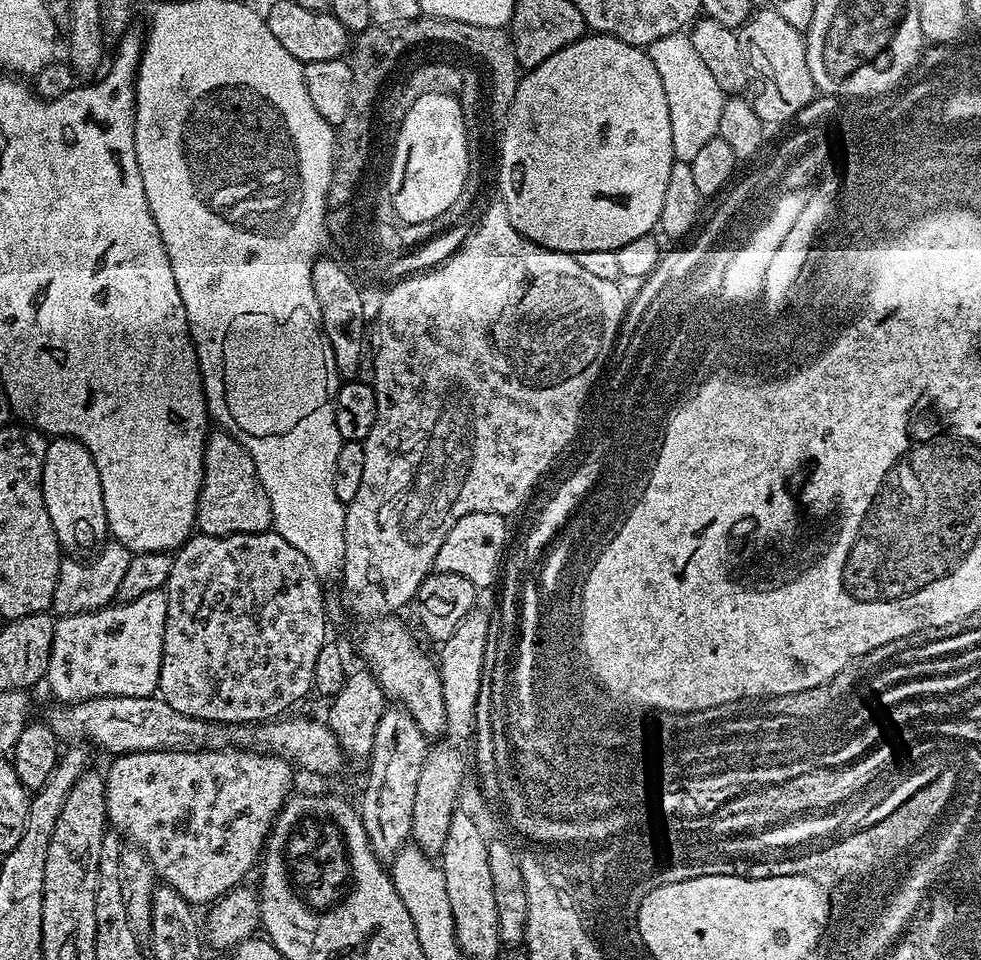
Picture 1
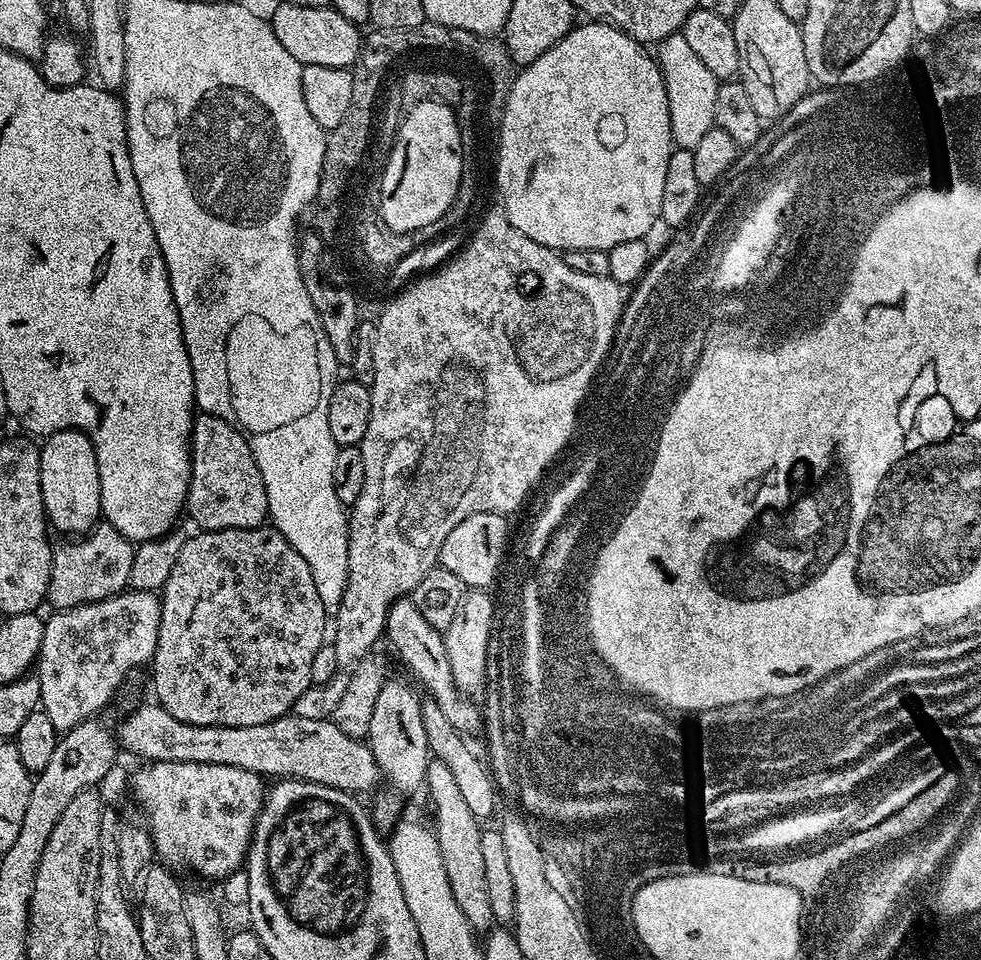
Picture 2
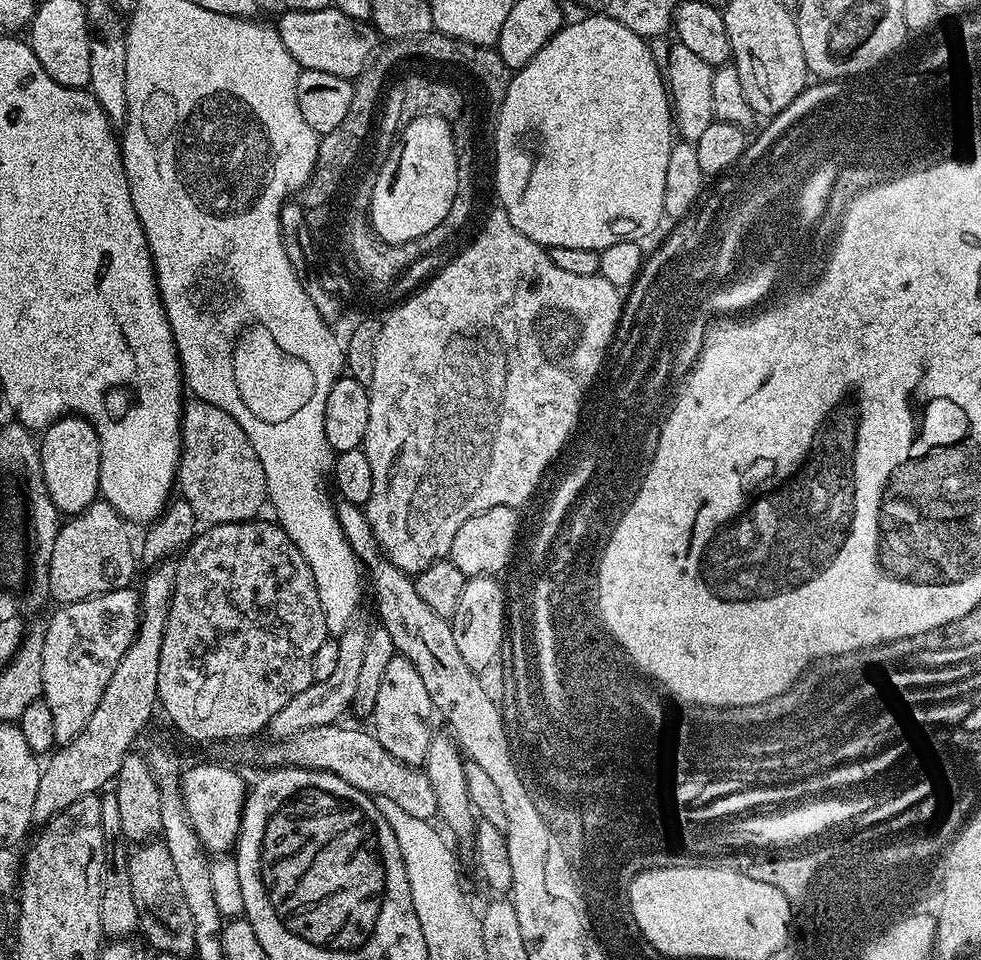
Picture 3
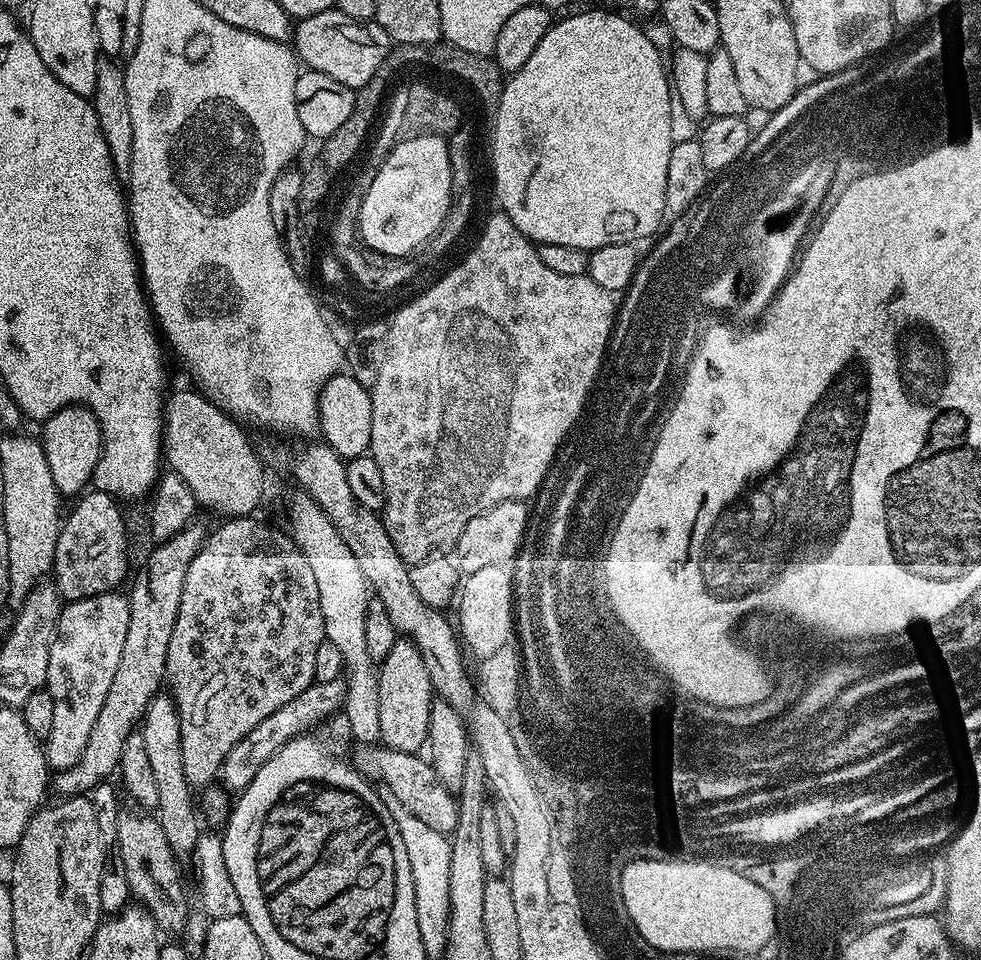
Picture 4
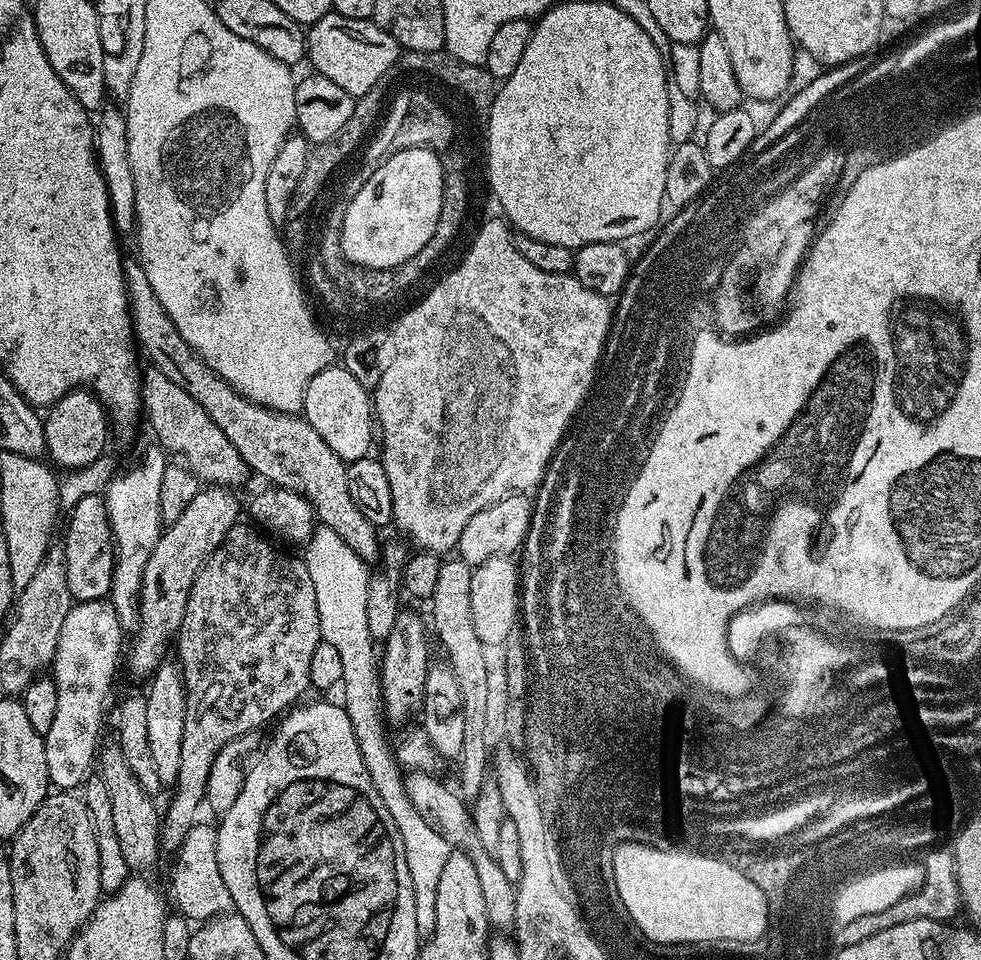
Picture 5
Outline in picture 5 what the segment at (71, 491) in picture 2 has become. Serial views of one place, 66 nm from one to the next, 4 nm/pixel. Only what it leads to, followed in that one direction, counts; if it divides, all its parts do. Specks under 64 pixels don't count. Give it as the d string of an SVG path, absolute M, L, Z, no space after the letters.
M75 388L72 392L67 392L65 396L58 398L56 404L47 409L43 421L46 456L57 469L84 470L105 455L108 428L110 432L110 416L94 392L89 392L86 388Z

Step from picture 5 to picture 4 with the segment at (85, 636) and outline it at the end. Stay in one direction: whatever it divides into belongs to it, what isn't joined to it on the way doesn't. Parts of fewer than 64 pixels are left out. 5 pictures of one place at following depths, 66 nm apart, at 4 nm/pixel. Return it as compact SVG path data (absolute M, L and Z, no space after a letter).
M115 591L81 600L70 600L60 609L56 633L50 646L50 666L46 666L46 691L50 698L54 698L54 722L50 726L50 734L42 744L49 769L56 772L65 771L79 761L90 740L90 732L106 694L109 693L110 682L113 681L122 646L125 645L127 624L130 622L129 597L120 595L119 591Z

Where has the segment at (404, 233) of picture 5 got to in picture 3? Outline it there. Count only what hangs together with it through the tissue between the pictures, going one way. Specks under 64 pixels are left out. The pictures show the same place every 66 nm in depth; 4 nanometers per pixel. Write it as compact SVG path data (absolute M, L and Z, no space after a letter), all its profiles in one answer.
M416 120L406 129L404 145L398 146L396 160L382 169L380 188L372 206L372 228L386 243L402 245L418 239L438 226L450 211L459 190L456 160L452 160L452 140L440 120Z

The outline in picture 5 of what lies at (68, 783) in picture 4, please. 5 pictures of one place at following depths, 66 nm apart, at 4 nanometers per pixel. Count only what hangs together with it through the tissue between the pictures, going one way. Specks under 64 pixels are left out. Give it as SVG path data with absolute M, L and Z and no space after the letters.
M204 486L198 494L194 494L192 502L186 506L185 513L172 524L167 525L162 531L154 551L146 562L143 571L142 590L139 602L139 626L134 630L133 640L129 641L124 664L129 672L142 680L151 677L156 668L165 659L166 648L171 645L175 634L179 632L182 618L185 617L186 602L189 600L189 592L193 586L193 580L200 572L200 568L208 561L208 555L224 541L224 537L241 519L240 504L236 501L235 491L219 486Z

